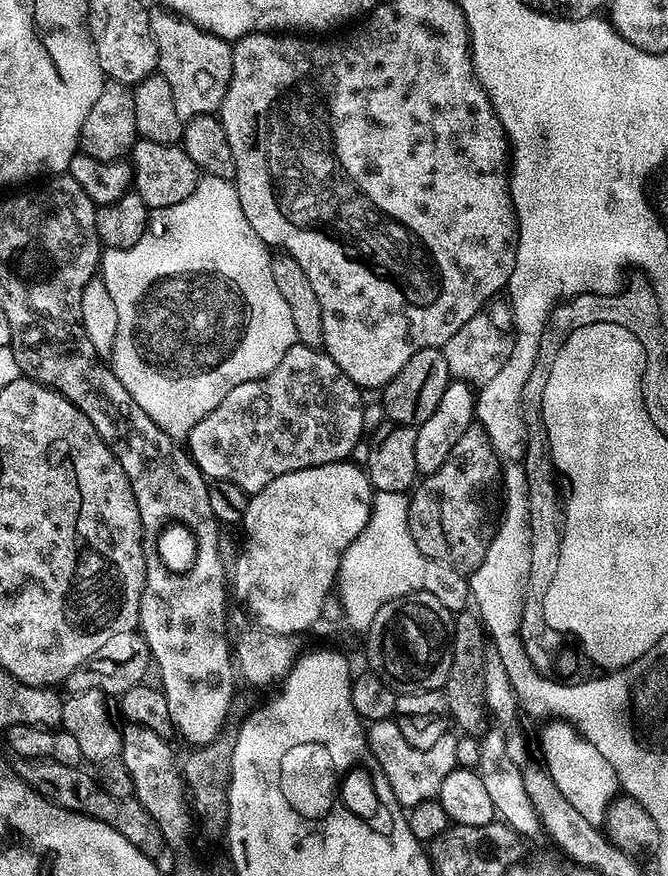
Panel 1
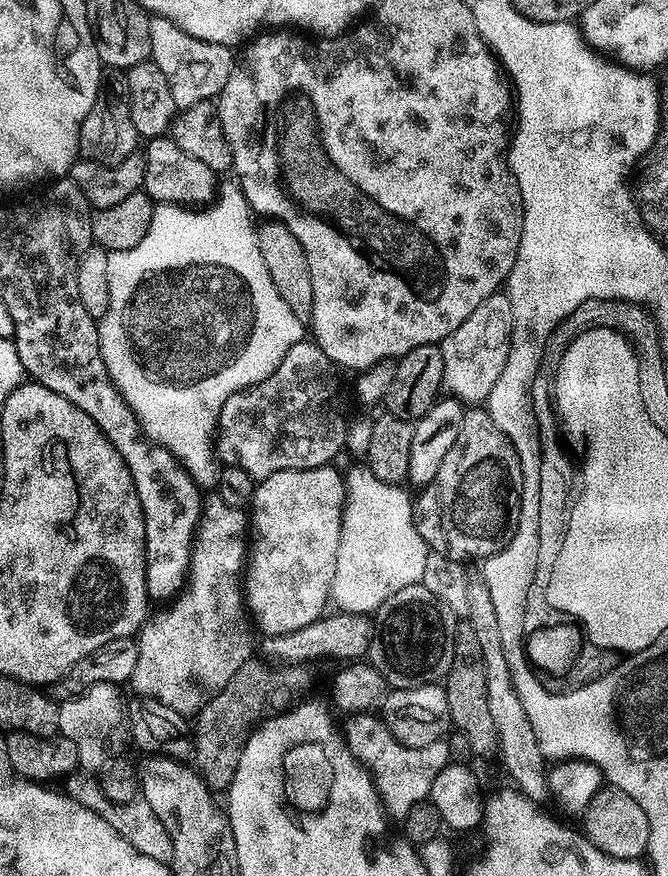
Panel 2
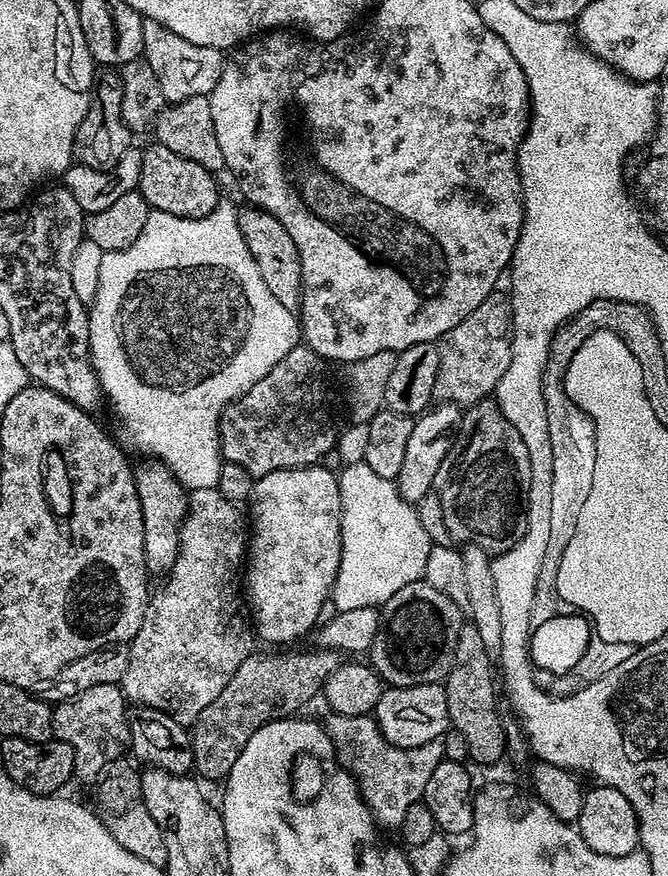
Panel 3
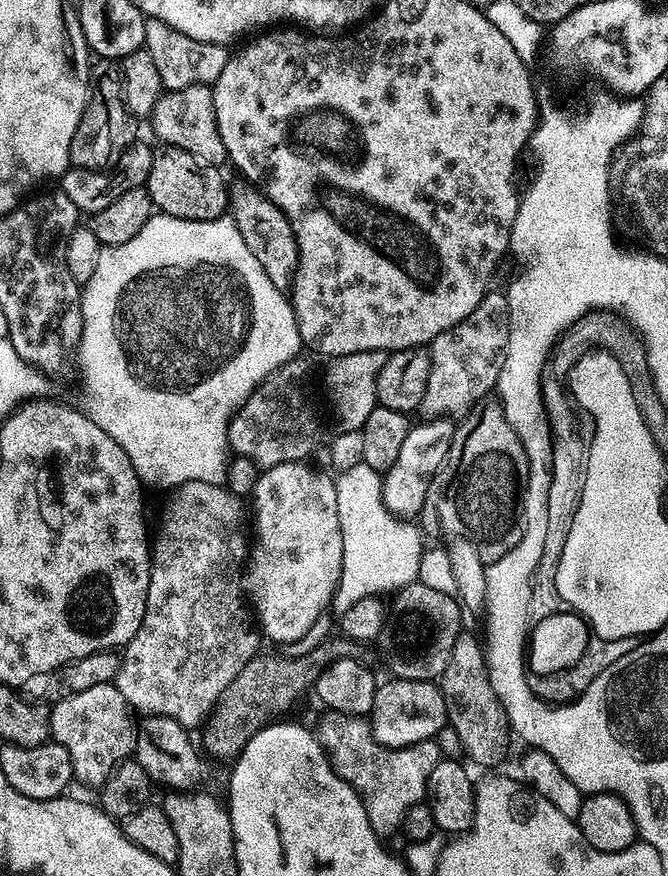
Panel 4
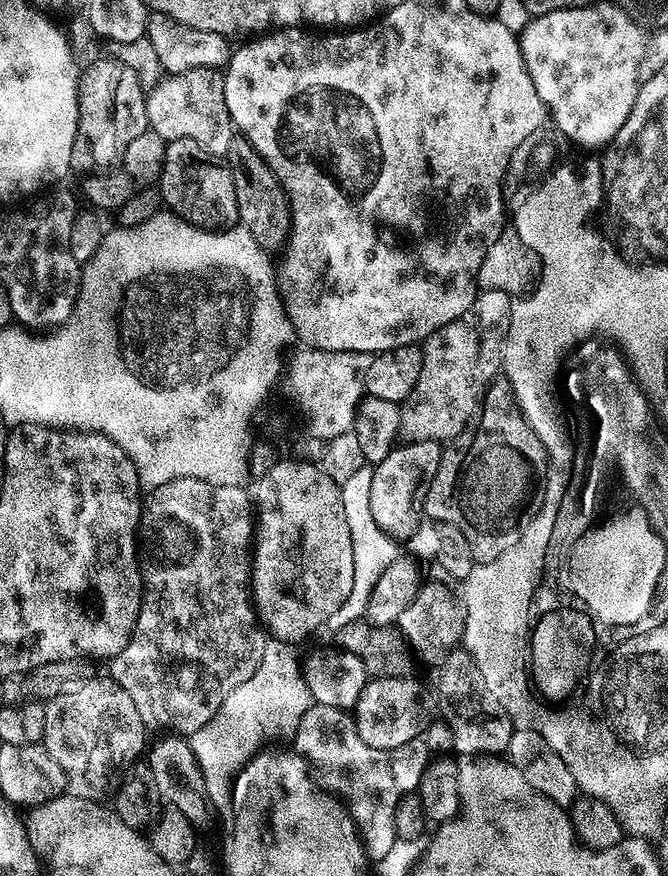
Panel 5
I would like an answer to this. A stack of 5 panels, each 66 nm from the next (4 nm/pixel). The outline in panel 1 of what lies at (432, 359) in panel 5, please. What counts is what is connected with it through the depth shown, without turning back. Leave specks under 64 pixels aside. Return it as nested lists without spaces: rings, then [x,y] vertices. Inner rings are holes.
[[[496,298],[484,305],[479,312],[444,343],[443,353],[446,358],[448,375],[452,380],[463,380],[464,383],[473,386],[483,386],[490,382],[506,366],[510,354],[514,350],[514,321],[509,301],[504,298]]]

